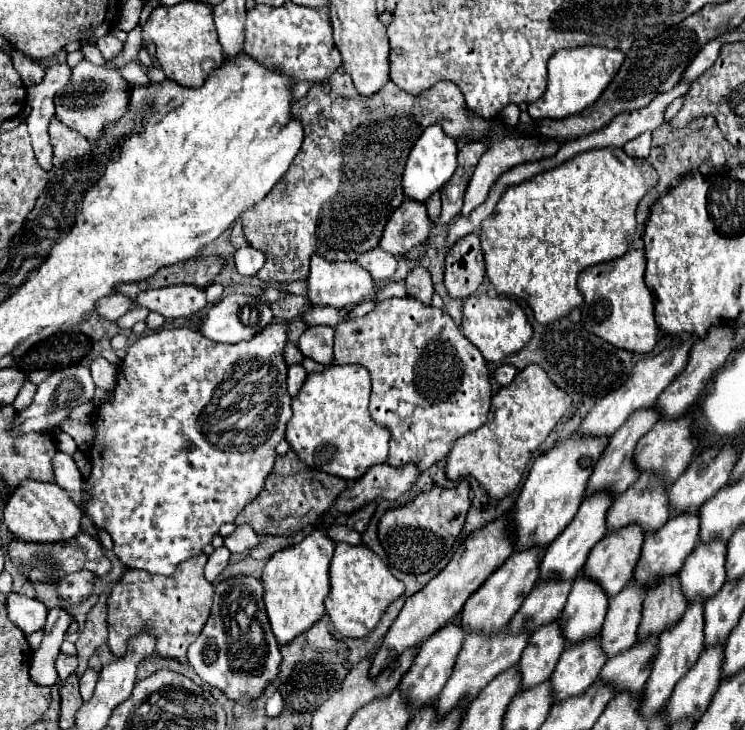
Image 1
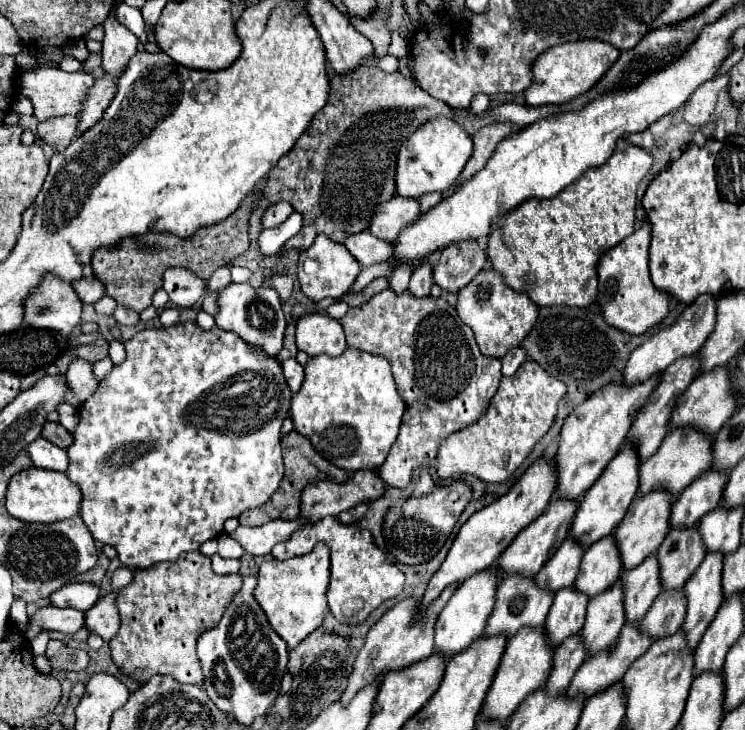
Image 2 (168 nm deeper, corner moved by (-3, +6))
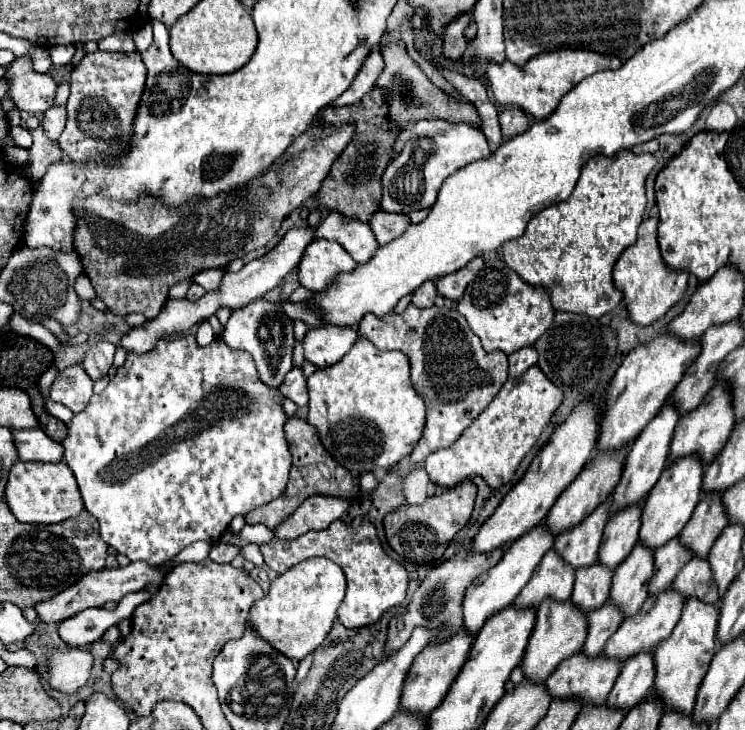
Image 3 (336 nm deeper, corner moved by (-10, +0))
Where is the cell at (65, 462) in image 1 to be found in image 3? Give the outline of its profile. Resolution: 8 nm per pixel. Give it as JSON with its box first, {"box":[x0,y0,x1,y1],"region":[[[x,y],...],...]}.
{"box":[15,429,63,463],"region":[[[15,429],[15,447],[19,447],[21,461],[43,461],[59,463],[63,461],[61,443],[53,441],[43,429]]]}

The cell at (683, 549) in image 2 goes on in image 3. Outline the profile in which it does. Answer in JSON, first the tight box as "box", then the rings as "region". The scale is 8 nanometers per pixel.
{"box":[679,499,727,557],"region":[[[701,499],[683,527],[679,539],[683,545],[693,549],[695,557],[707,557],[711,545],[721,535],[727,525],[727,515],[723,515],[723,501],[719,499]]]}

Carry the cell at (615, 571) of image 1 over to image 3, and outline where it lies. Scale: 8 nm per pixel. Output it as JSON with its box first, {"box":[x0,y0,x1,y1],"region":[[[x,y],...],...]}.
{"box":[639,455,703,549],"region":[[[687,455],[683,459],[675,459],[667,467],[667,471],[663,471],[663,475],[655,483],[655,487],[649,491],[645,505],[643,505],[643,517],[641,517],[643,523],[639,531],[639,541],[645,547],[657,549],[681,533],[681,529],[689,521],[701,497],[699,483],[703,483],[703,461],[699,459],[699,455]]]}

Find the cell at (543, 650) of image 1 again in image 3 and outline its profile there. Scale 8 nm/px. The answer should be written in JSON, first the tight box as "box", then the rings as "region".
{"box":[571,561,615,613],"region":[[[599,561],[591,567],[583,567],[575,575],[575,589],[571,601],[589,613],[595,607],[601,607],[611,593],[611,579],[615,571],[607,571],[607,567],[599,567]]]}

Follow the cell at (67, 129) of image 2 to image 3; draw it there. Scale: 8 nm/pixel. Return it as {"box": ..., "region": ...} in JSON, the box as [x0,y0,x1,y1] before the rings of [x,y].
{"box":[43,107,67,141],"region":[[[51,107],[51,111],[45,113],[43,117],[43,129],[45,129],[45,135],[53,141],[59,139],[63,127],[65,127],[65,121],[67,121],[67,111],[65,107]]]}

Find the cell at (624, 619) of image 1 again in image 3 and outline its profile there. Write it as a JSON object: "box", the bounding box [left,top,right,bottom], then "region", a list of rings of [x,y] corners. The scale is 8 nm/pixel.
{"box":[649,537,691,593],"region":[[[679,537],[671,539],[655,551],[655,575],[649,583],[649,593],[661,593],[671,587],[673,579],[681,571],[681,567],[691,559],[691,551],[679,543]]]}

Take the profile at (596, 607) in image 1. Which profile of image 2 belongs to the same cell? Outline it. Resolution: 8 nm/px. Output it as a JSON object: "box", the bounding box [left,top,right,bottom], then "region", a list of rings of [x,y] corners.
{"box":[574,535,622,599],"region":[[[612,535],[604,537],[602,541],[596,541],[590,549],[586,549],[580,563],[580,573],[574,581],[574,589],[592,599],[610,589],[618,581],[620,571],[622,563],[616,543]]]}

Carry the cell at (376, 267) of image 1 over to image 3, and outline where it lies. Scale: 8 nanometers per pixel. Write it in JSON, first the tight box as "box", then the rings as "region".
{"box":[315,211,379,263],"region":[[[331,211],[319,223],[315,237],[335,239],[357,263],[367,263],[379,247],[367,223],[359,223],[359,219],[347,219],[347,215],[339,215],[339,211]]]}

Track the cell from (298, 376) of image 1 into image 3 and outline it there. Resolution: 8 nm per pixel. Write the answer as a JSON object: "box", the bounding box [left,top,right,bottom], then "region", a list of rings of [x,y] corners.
{"box":[279,367,309,407],"region":[[[293,367],[287,375],[285,375],[285,381],[281,383],[279,391],[291,399],[297,407],[305,407],[307,401],[309,401],[309,395],[307,395],[307,381],[303,377],[303,371],[299,367]]]}

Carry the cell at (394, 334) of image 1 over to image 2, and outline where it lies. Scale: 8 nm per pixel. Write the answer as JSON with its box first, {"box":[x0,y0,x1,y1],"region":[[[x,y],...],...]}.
{"box":[340,289,502,487],"region":[[[386,289],[376,293],[368,303],[348,309],[348,313],[342,317],[340,323],[344,327],[348,347],[372,355],[382,355],[392,365],[392,375],[398,393],[406,403],[406,411],[402,417],[398,439],[392,445],[384,465],[380,467],[380,477],[390,487],[406,487],[422,469],[426,469],[436,459],[440,443],[446,437],[466,429],[468,425],[474,425],[486,413],[490,399],[498,391],[498,383],[502,379],[500,361],[480,353],[472,329],[458,317],[458,311],[452,305],[448,305],[446,299],[442,297],[420,299],[414,297],[408,289],[402,293],[396,293],[394,289]]]}

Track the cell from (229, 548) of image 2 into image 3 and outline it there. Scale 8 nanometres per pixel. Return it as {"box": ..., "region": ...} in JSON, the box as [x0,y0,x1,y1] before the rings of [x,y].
{"box":[241,545,263,565],"region":[[[245,545],[245,547],[241,547],[241,555],[247,559],[247,561],[251,561],[253,565],[263,565],[263,555],[261,555],[261,551],[259,551],[259,547],[257,545]]]}

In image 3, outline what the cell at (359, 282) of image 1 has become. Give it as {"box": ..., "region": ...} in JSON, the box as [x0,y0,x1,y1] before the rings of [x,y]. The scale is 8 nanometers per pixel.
{"box":[297,239,357,291],"region":[[[315,239],[307,245],[297,265],[299,283],[309,291],[323,291],[335,275],[353,271],[355,265],[357,263],[337,241]]]}

